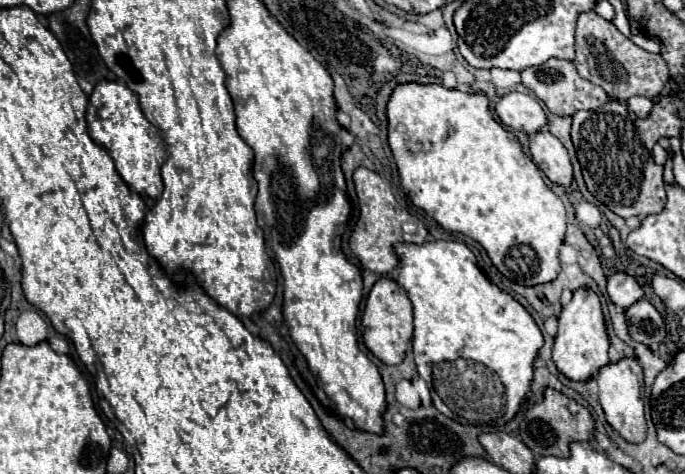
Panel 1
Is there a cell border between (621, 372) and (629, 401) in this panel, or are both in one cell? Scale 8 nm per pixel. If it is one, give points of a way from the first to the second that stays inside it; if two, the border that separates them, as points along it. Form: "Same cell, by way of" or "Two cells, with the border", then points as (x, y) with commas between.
Same cell, by way of (624, 386)

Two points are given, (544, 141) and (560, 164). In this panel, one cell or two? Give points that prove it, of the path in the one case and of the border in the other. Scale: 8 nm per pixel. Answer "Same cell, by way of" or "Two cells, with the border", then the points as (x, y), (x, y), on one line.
Same cell, by way of (553, 153)

